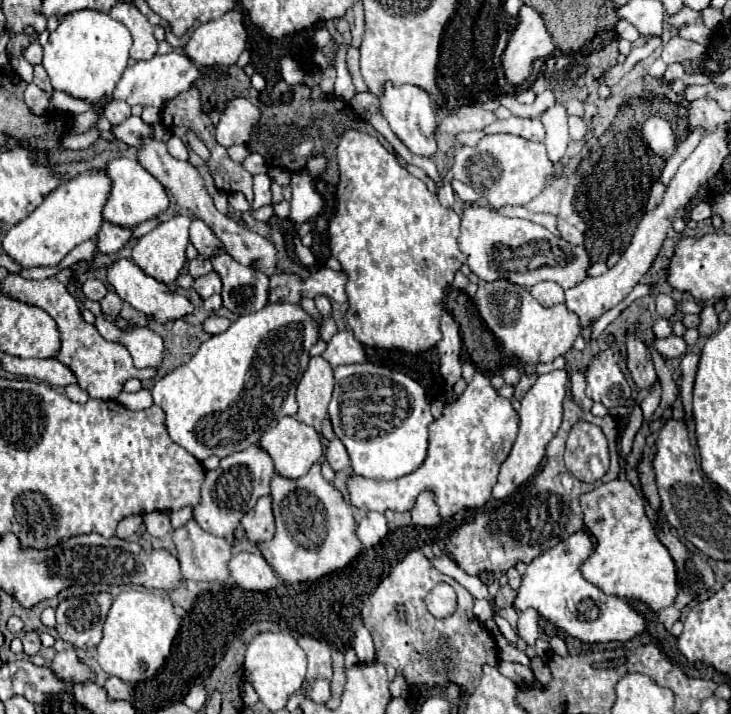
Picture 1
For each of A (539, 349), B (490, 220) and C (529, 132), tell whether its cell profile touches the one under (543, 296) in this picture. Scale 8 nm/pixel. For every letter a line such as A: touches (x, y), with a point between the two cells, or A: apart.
A: touches (540, 303)
B: touches (548, 280)
C: apart

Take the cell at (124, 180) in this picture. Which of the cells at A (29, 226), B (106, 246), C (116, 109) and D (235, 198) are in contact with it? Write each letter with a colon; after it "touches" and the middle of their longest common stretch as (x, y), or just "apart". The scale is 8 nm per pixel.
A: touches (109, 192)
B: touches (117, 224)
C: apart
D: apart

